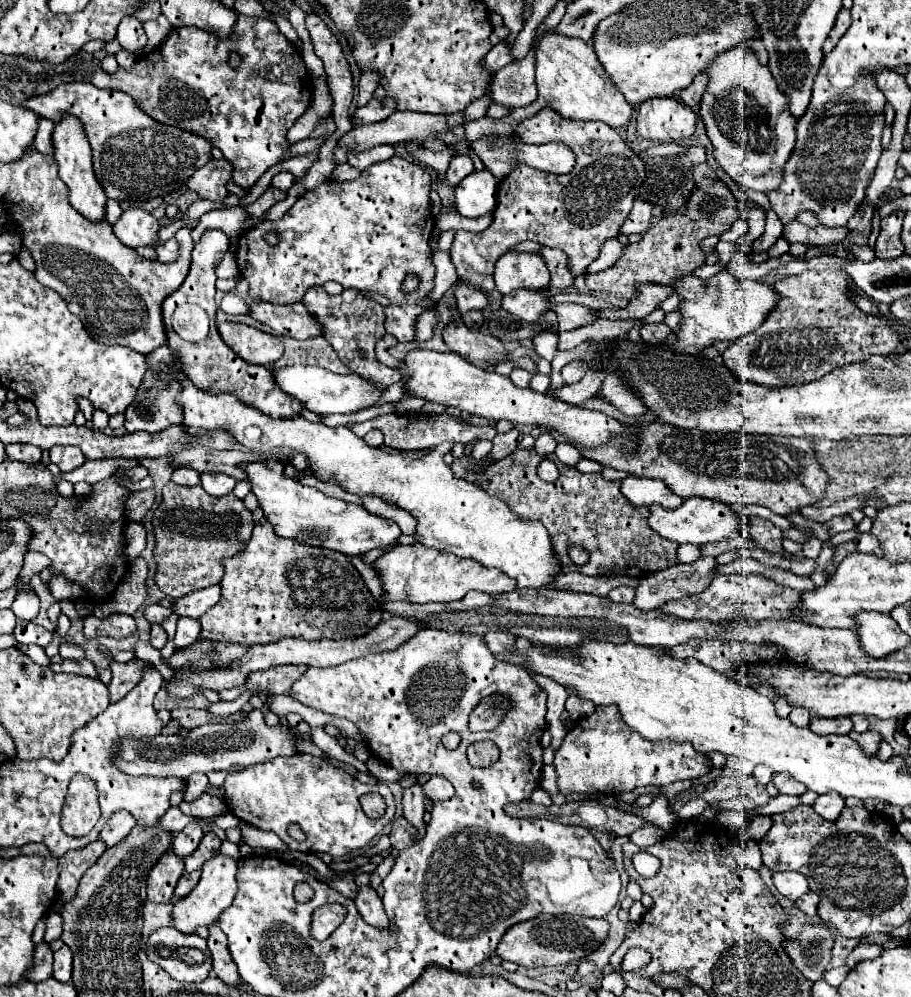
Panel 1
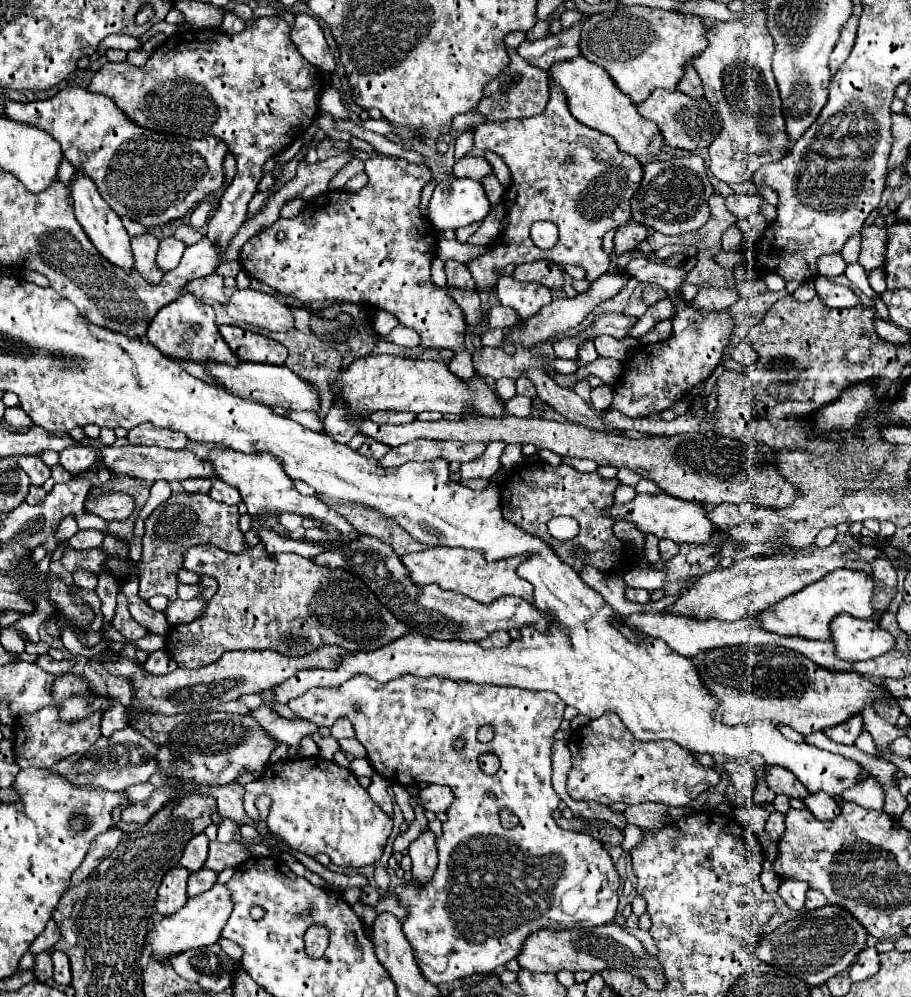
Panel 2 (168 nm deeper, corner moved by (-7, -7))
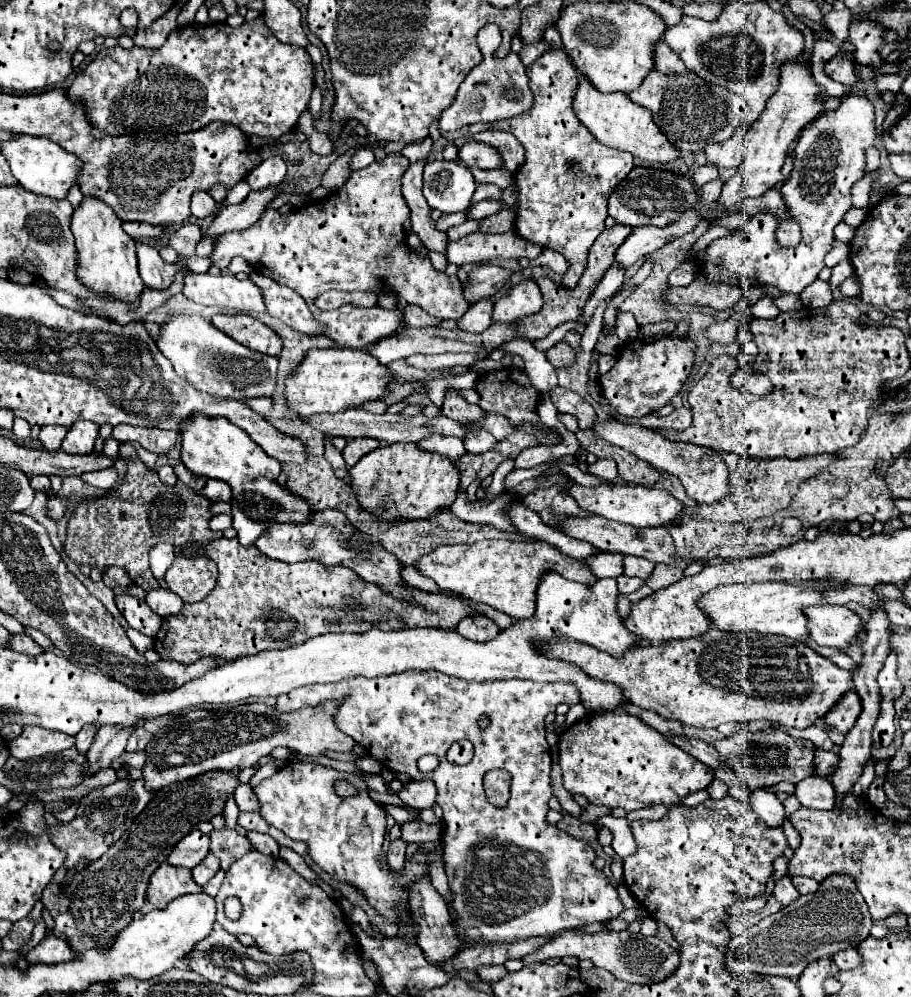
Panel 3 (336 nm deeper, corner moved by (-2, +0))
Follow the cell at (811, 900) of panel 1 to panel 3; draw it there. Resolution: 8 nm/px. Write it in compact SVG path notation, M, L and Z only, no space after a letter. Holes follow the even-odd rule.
M793 877L793 885L797 887L797 891L801 895L807 895L807 893L815 893L819 889L819 883L809 879L809 877Z

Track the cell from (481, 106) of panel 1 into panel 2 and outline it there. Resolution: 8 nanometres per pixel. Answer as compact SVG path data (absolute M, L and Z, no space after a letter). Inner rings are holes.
M466 130L464 134L458 136L456 140L456 150L454 150L454 158L462 158L472 150L472 130Z

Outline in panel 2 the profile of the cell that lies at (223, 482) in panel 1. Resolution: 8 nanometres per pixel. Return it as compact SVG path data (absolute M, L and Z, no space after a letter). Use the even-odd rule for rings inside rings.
M214 480L214 486L210 490L210 498L218 500L218 502L224 502L224 504L230 504L230 506L238 506L242 502L238 490L234 490L234 486L230 486L226 482L220 482L220 480Z

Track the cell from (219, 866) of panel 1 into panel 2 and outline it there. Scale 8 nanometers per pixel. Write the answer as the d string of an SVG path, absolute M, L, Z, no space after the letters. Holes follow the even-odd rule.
M216 884L212 890L190 898L184 904L184 908L180 908L176 914L164 916L158 924L154 924L148 930L146 944L150 946L150 958L154 962L168 962L174 954L182 954L190 948L202 948L202 946L216 944L220 940L222 926L226 924L230 912L232 912L232 900L224 884Z

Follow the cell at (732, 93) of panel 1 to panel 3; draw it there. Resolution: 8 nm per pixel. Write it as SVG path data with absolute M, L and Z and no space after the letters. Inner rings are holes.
M767 1L757 3L731 3L715 21L703 21L683 15L681 23L665 31L665 43L681 57L685 67L697 73L703 81L717 83L729 91L745 97L751 113L749 121L741 123L731 139L705 147L705 157L715 167L739 169L743 163L741 143L747 131L763 113L767 99L777 89L777 75L781 63L795 59L803 49L803 35L791 27L783 13L773 11Z

